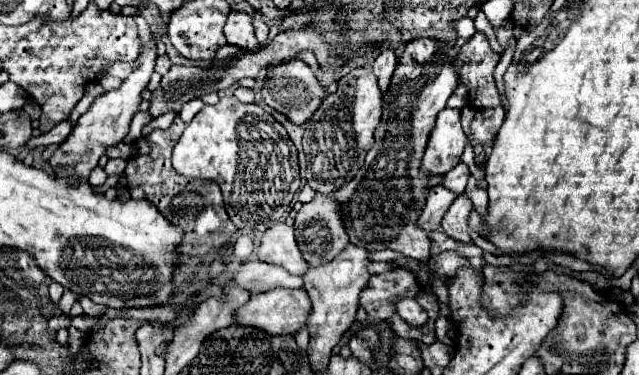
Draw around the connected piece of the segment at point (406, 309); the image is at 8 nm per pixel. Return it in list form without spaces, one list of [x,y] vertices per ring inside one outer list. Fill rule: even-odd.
[[[400,299],[396,303],[398,307],[398,315],[410,325],[410,327],[422,327],[426,321],[428,321],[428,315],[426,311],[414,301],[414,299]]]

